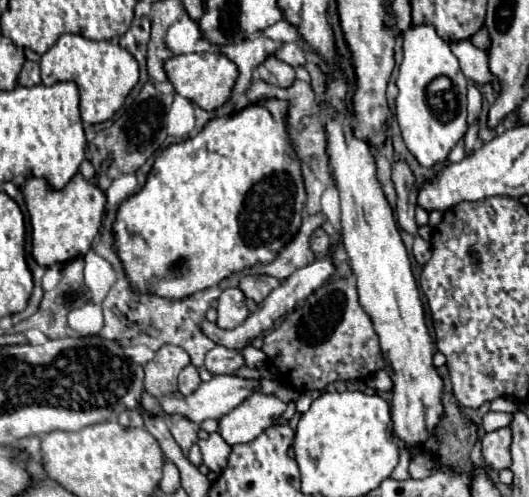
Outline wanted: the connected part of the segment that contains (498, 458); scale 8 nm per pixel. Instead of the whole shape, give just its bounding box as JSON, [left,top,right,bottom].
[481,428,511,470]

